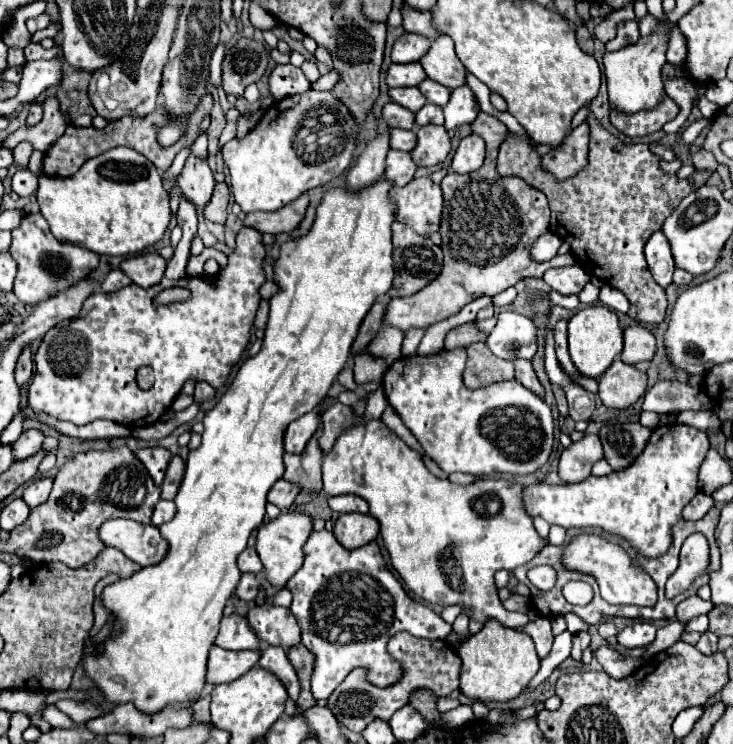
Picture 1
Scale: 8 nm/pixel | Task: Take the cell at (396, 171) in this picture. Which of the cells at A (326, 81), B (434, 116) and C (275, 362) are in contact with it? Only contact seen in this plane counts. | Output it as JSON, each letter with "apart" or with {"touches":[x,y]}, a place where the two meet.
{"A":"apart","B":"apart","C":{"touches":[389,179]}}

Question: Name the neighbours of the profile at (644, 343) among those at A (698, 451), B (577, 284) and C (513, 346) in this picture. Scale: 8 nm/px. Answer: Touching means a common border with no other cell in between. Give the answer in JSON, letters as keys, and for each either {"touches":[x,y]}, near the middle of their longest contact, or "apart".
{"A":"apart","B":"apart","C":"apart"}

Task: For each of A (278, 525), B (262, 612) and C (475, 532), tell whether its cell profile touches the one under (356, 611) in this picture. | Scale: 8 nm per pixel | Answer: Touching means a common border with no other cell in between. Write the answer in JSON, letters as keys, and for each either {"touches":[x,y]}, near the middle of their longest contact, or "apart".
{"A":{"touches":[303,560]},"B":{"touches":[296,622]},"C":{"touches":[423,602]}}

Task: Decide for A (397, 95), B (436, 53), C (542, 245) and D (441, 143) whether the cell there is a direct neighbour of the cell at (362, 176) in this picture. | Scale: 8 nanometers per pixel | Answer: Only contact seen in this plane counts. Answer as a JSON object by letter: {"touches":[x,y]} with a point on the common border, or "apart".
{"A":"apart","B":"apart","C":"apart","D":"apart"}

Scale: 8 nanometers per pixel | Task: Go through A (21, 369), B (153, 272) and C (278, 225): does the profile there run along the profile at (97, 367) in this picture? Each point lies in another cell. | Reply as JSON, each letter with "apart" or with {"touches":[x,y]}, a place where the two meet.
{"A":{"touches":[32,371]},"B":{"touches":[147,287]},"C":{"touches":[253,229]}}

